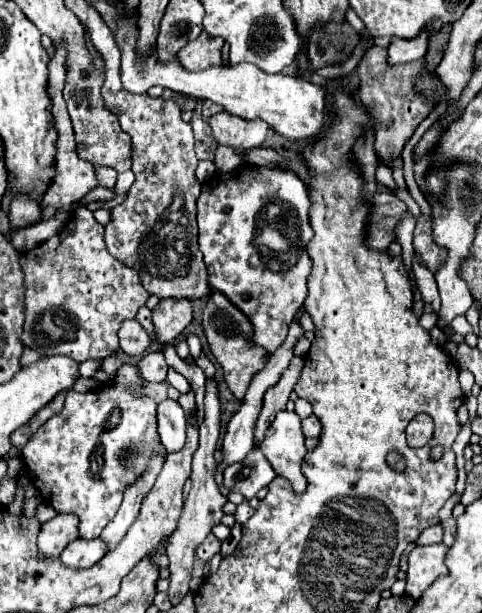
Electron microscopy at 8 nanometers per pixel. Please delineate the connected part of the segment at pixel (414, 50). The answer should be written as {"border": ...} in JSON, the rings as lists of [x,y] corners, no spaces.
{"border":[[[425,28],[425,32],[421,32],[421,36],[415,36],[413,40],[401,40],[401,38],[391,38],[389,44],[389,64],[401,64],[401,62],[413,62],[413,60],[421,60],[429,48],[429,34],[431,28]]]}

